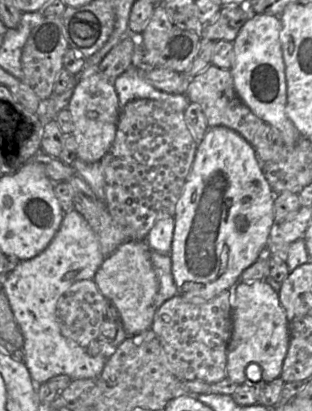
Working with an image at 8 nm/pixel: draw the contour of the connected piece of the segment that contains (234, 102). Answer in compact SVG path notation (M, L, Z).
M211 64L190 79L186 95L190 102L198 103L201 106L208 126L226 126L238 132L252 144L259 127L264 121L256 116L239 96L234 86L231 71Z

